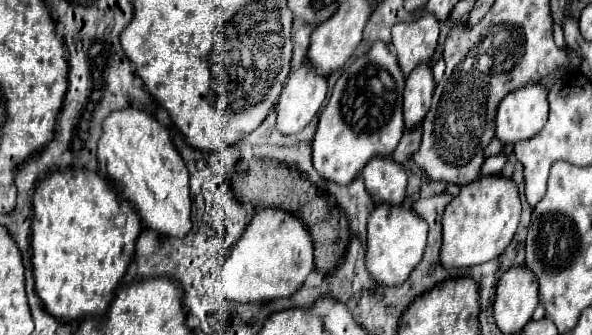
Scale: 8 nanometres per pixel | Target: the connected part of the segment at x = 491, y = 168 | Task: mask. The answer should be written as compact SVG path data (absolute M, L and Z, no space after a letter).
M504 153L494 155L494 157L488 157L488 159L484 161L484 165L482 165L482 173L480 173L480 175L484 175L484 177L488 177L488 175L498 175L500 169L504 167L504 163L506 163L506 155L504 155Z

